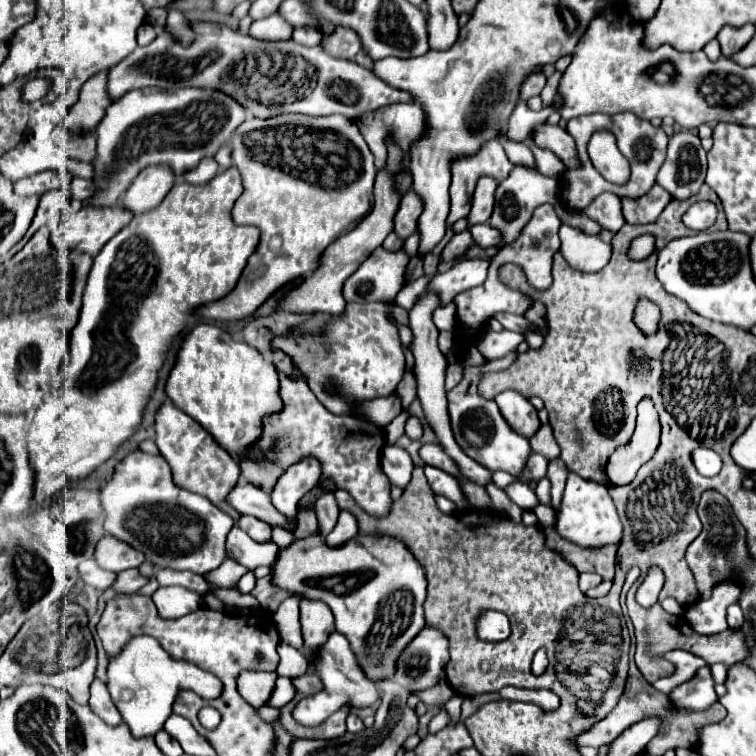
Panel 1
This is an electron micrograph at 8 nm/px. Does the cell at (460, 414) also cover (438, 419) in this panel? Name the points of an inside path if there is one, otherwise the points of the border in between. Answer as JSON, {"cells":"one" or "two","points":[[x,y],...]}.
{"cells":"two","points":[[447,393],[448,413],[457,444],[459,444],[467,456],[476,460],[485,468],[492,470],[492,473]]}

